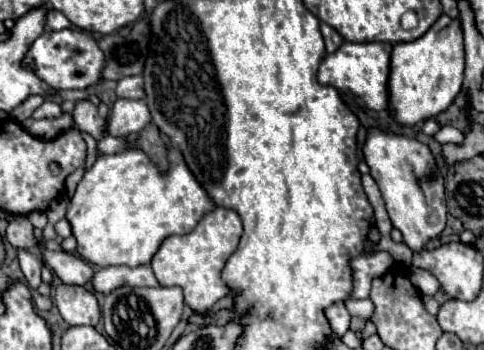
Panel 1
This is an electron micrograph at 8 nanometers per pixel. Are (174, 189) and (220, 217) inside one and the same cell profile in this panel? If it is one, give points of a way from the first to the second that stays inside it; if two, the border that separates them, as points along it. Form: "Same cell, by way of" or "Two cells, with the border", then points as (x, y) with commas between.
Two cells, with the border (150, 264), (163, 239), (171, 235), (190, 233), (197, 226), (201, 217), (212, 211), (216, 206)

